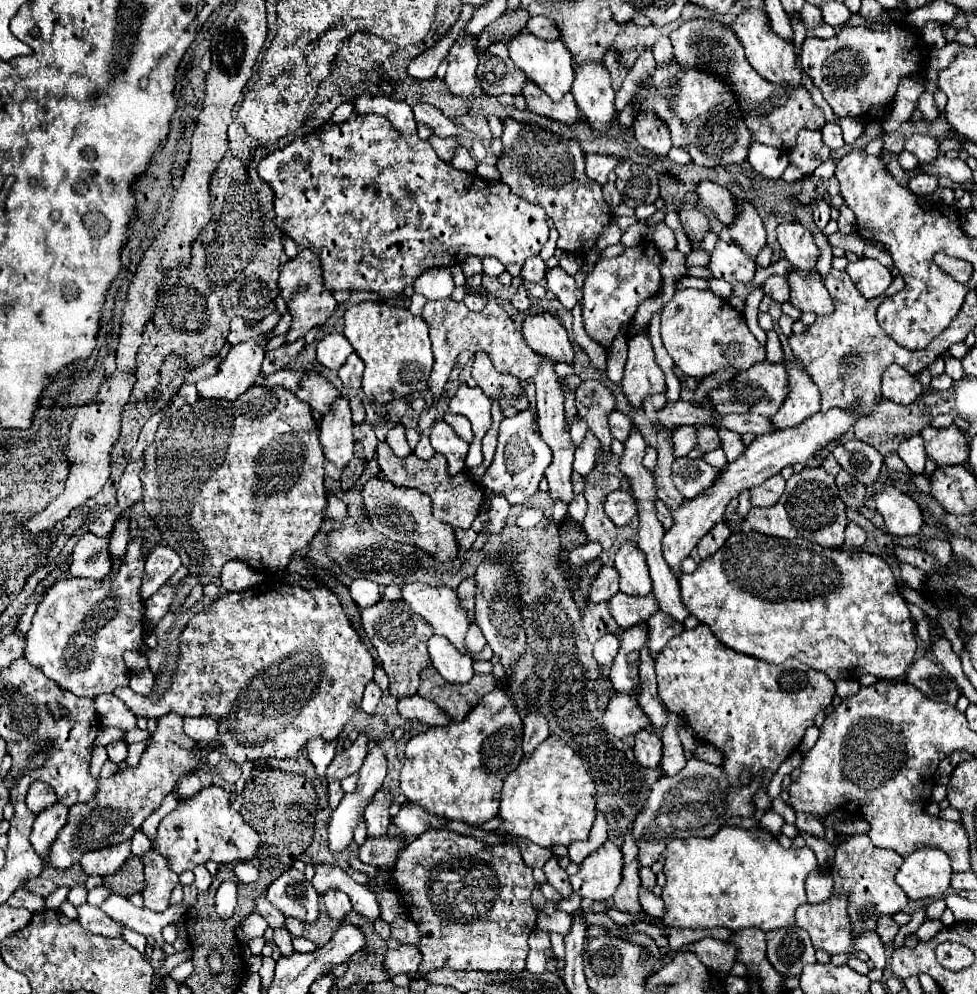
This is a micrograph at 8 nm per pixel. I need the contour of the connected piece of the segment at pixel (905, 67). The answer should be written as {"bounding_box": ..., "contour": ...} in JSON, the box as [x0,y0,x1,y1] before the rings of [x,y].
{"bounding_box":[799,23,927,117],"contour":[[[905,23],[877,29],[849,27],[829,39],[805,37],[799,65],[837,117],[867,117],[873,107],[893,101],[901,77],[915,75],[925,67],[927,53],[927,45]]]}

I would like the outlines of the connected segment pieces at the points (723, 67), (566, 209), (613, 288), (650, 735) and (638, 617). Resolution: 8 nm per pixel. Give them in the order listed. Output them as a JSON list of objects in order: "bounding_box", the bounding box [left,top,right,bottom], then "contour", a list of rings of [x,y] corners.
[{"bounding_box":[669,19,825,151],"contour":[[[689,19],[681,23],[669,35],[669,39],[673,43],[675,61],[683,69],[699,69],[699,71],[711,73],[727,85],[727,89],[737,99],[743,119],[751,131],[753,143],[763,143],[763,145],[771,145],[781,151],[787,151],[793,147],[799,129],[803,127],[821,129],[825,125],[823,111],[813,103],[809,89],[805,89],[803,85],[793,87],[787,81],[773,83],[773,81],[761,79],[761,75],[753,71],[751,63],[745,57],[741,41],[737,39],[737,35],[729,25],[723,25],[719,21],[709,21],[709,19]]]},{"bounding_box":[497,117,611,253],"contour":[[[507,117],[503,121],[503,155],[497,161],[501,181],[525,201],[533,201],[553,219],[559,239],[557,247],[567,253],[587,253],[611,221],[611,207],[603,199],[601,185],[585,175],[585,153],[577,139],[565,139],[545,131],[537,123]]]},{"bounding_box":[583,241,663,347],"contour":[[[643,241],[637,247],[627,247],[619,257],[599,259],[595,269],[585,277],[583,285],[583,323],[585,331],[601,341],[605,347],[611,345],[611,339],[619,333],[621,325],[629,323],[635,315],[639,303],[647,297],[653,297],[663,283],[661,275],[663,255],[651,241]]]},{"bounding_box":[635,729,663,767],"contour":[[[641,729],[635,735],[635,757],[643,767],[657,767],[663,755],[663,743],[657,739],[657,735],[649,729]]]},{"bounding_box":[609,593,657,627],"contour":[[[617,593],[609,599],[609,613],[611,617],[623,627],[631,627],[633,623],[639,623],[643,619],[649,619],[653,613],[657,613],[657,601],[653,599],[653,593],[645,599],[637,599],[625,593]]]}]

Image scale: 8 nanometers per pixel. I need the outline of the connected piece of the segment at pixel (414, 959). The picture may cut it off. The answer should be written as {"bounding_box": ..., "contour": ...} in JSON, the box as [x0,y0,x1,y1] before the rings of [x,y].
{"bounding_box":[383,945,423,977],"contour":[[[393,945],[385,951],[383,967],[385,967],[389,977],[393,977],[397,973],[415,975],[415,971],[419,971],[421,959],[423,959],[423,953],[419,951],[419,947],[415,947],[415,945]]]}

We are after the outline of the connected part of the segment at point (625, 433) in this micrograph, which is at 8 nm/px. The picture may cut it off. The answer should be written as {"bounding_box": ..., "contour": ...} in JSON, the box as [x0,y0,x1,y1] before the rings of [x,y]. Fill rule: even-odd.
{"bounding_box":[609,411,635,443],"contour":[[[613,411],[613,413],[609,415],[609,427],[611,427],[611,435],[613,435],[615,439],[619,439],[621,443],[625,443],[625,441],[629,439],[631,431],[635,429],[635,423],[633,423],[625,413]]]}

